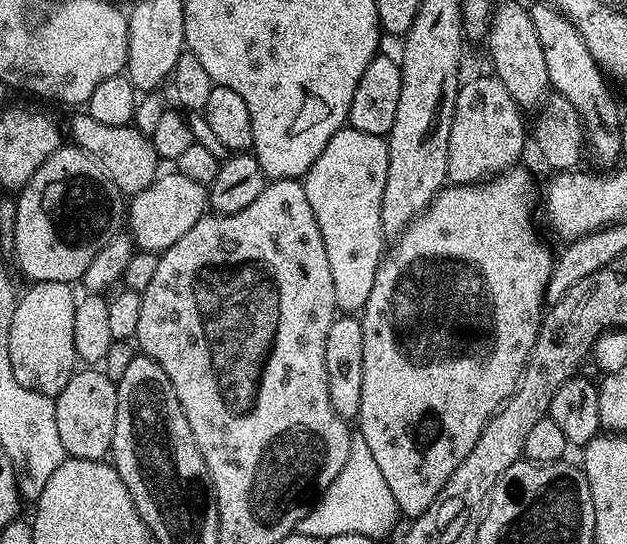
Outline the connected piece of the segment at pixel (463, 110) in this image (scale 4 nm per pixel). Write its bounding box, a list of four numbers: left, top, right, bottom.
[447,77,529,185]

